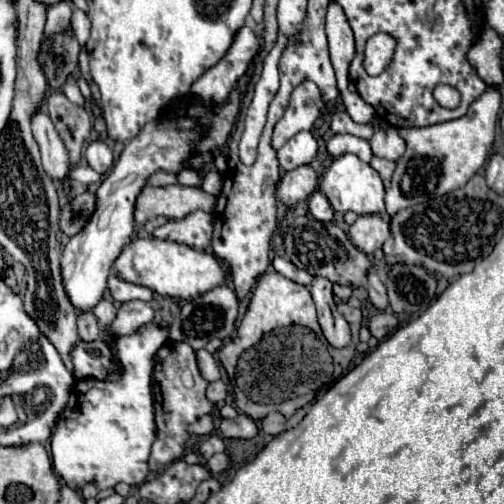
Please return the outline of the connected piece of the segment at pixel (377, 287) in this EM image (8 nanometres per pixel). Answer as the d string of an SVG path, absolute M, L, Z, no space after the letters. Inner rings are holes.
M370 272L370 274L368 274L368 292L370 292L370 302L372 302L378 310L386 310L386 308L388 308L386 286L380 282L380 278L376 276L376 272Z

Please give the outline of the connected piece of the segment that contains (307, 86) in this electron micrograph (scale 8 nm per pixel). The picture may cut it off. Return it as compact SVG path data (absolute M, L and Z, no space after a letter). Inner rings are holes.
M306 80L302 82L294 92L290 106L282 120L276 124L274 134L272 134L272 148L278 150L282 148L294 134L302 130L312 130L314 120L322 112L324 102L320 98L320 90L314 82Z

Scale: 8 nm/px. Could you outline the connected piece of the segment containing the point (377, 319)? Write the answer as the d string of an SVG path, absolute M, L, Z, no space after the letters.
M378 312L376 316L370 318L368 328L370 328L370 334L374 338L382 340L382 338L390 336L398 328L398 318L392 312Z

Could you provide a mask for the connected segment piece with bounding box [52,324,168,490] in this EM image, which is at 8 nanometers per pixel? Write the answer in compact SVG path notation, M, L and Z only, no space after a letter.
M148 324L140 328L132 336L118 336L116 338L116 354L120 364L124 366L118 382L100 382L100 380L82 380L76 384L78 396L72 396L68 406L62 412L58 426L52 432L52 462L56 474L74 490L94 482L100 490L114 488L118 482L126 482L130 486L138 486L148 476L148 458L150 446L156 438L156 424L154 424L154 398L152 398L152 366L156 352L162 344L168 342L168 330L156 324Z

